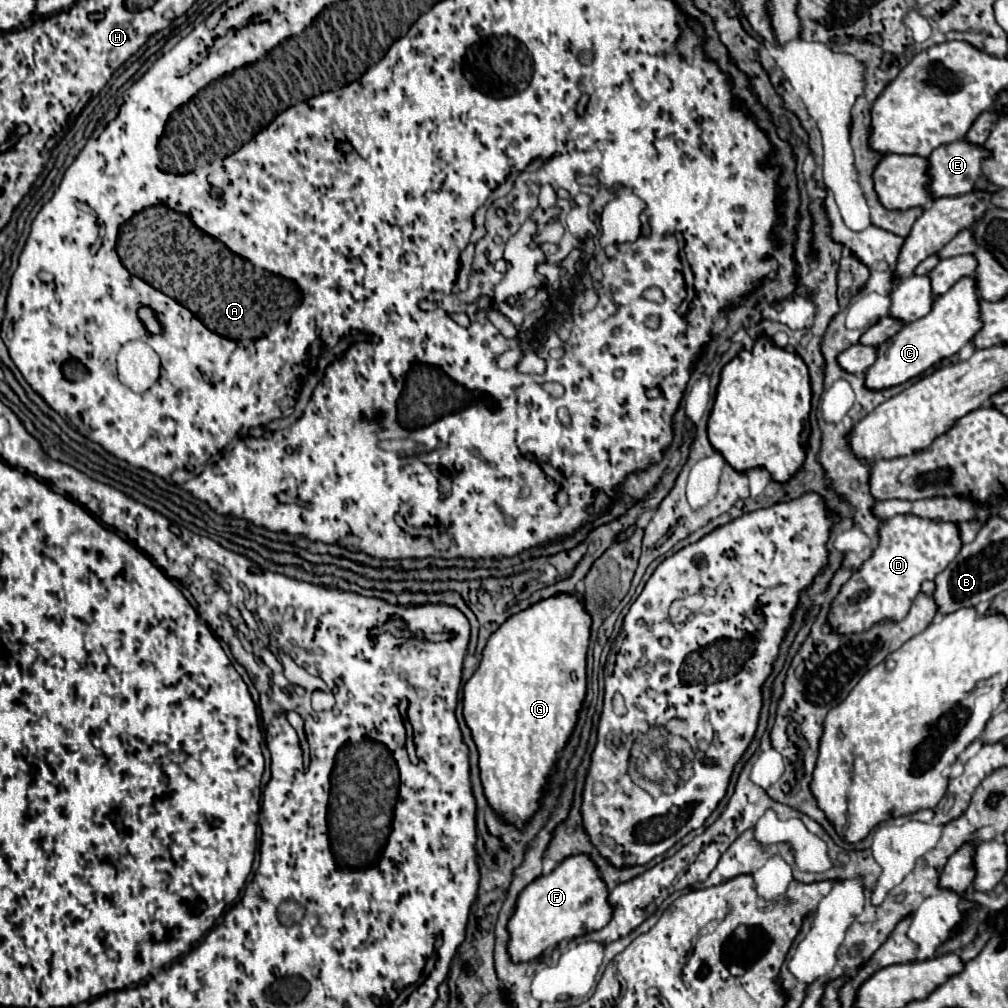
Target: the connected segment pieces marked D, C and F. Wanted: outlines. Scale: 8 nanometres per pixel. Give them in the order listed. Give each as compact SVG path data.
M894 516L880 528L880 544L872 558L844 584L834 600L828 616L838 632L862 632L882 620L900 620L906 616L914 596L920 592L924 580L934 580L960 552L962 542L958 526L952 522L932 522L918 516Z
M964 276L944 296L938 296L934 300L930 314L906 324L894 338L878 346L878 360L872 368L866 370L866 386L882 390L926 372L938 360L958 354L958 350L966 346L982 330L982 326L984 322L980 318L980 296L976 278Z
M570 856L562 860L556 870L548 876L536 878L524 892L518 896L516 912L508 922L510 942L508 952L514 962L530 962L538 958L548 946L558 944L560 940L570 940L592 930L606 926L614 914L614 908L608 900L610 890L600 876L598 866L586 856Z

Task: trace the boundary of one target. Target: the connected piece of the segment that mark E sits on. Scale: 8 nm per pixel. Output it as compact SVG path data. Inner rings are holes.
M956 140L950 144L944 144L942 148L936 148L928 160L930 160L930 194L932 198L942 198L942 196L958 196L966 194L974 188L974 184L982 178L982 162L990 158L992 152L982 146L974 144L968 140Z

